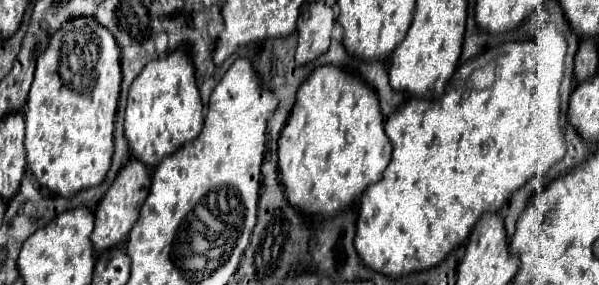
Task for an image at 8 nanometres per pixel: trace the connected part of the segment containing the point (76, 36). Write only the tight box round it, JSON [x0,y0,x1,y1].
[25,17,121,197]

